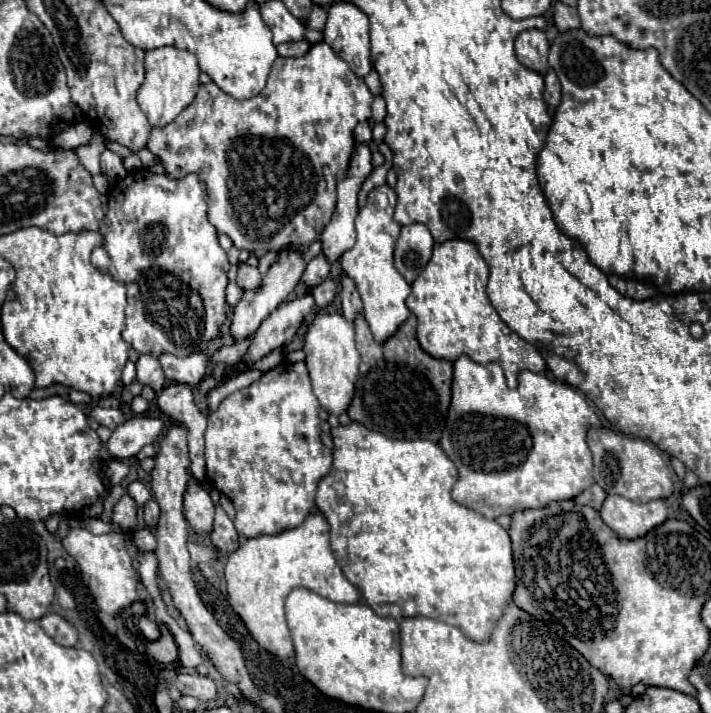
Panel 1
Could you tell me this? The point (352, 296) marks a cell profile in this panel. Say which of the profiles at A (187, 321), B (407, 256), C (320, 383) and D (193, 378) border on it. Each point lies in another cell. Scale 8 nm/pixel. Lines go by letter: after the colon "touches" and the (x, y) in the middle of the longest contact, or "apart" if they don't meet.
A: apart
B: apart
C: touches (345, 317)
D: apart

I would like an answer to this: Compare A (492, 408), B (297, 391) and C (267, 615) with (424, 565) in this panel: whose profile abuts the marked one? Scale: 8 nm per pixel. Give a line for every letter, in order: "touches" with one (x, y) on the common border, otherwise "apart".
A: touches (456, 483)
B: touches (321, 479)
C: touches (334, 556)

